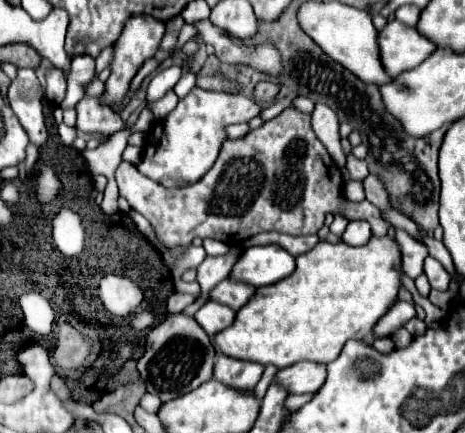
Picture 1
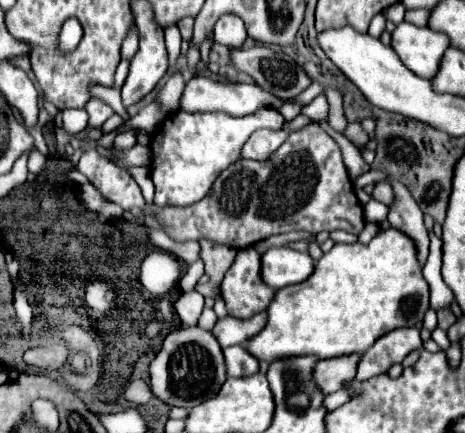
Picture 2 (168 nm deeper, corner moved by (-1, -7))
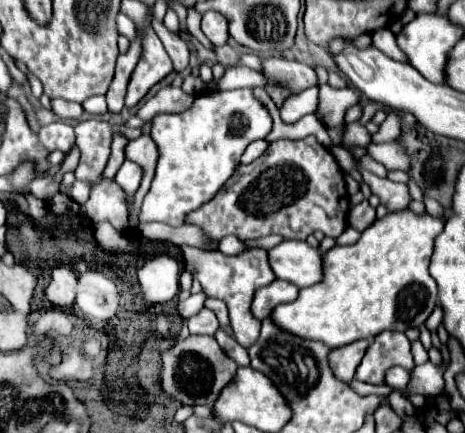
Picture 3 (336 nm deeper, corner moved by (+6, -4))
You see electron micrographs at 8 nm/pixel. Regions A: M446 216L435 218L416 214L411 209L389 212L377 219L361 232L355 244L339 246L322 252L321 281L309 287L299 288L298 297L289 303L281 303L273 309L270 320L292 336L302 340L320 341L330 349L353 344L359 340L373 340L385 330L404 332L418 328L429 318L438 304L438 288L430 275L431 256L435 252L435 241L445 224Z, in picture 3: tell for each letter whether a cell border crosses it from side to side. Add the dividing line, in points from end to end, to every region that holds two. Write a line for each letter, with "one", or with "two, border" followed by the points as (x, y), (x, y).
A: one

